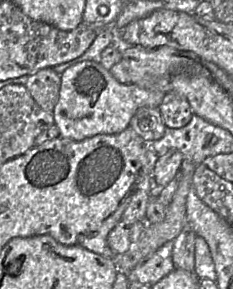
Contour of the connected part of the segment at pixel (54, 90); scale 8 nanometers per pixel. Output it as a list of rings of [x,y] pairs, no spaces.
[[[52,68],[39,70],[28,77],[25,87],[41,109],[53,113],[59,98],[61,74]]]

